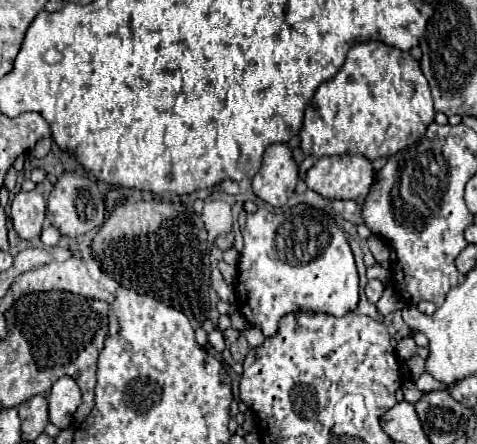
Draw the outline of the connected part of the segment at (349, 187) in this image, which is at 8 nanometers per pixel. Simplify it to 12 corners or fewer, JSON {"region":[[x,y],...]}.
{"region":[[362,155],[320,157],[304,177],[326,199],[362,199],[374,171]]}

